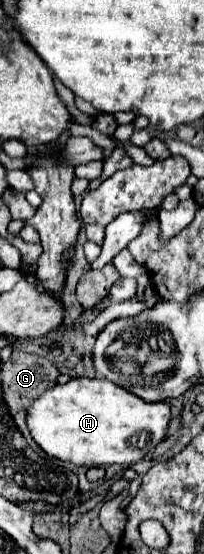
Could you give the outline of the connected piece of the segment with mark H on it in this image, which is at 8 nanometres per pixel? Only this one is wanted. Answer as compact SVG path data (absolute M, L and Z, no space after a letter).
M73 379L65 385L55 385L43 397L39 397L29 409L27 409L27 427L33 435L33 439L43 447L45 453L59 457L63 461L75 463L75 465L135 465L145 457L143 451L143 433L147 433L147 449L161 445L167 439L167 429L171 423L171 405L167 401L141 401L133 393L125 391L119 385L113 385L111 381L101 379Z

